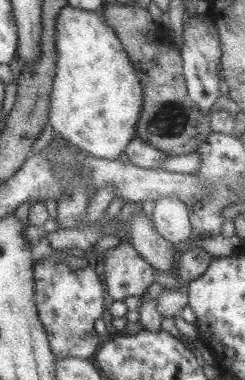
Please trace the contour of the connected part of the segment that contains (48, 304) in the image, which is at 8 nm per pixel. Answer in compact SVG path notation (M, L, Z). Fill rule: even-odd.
M53 250L52 255L36 259L37 262L33 264L33 298L38 317L55 360L71 356L87 359L99 346L99 337L93 329L93 322L101 318L105 308L103 284L97 278L93 267L88 266L79 270L67 268L67 264L57 262L58 258L69 259L69 253Z

